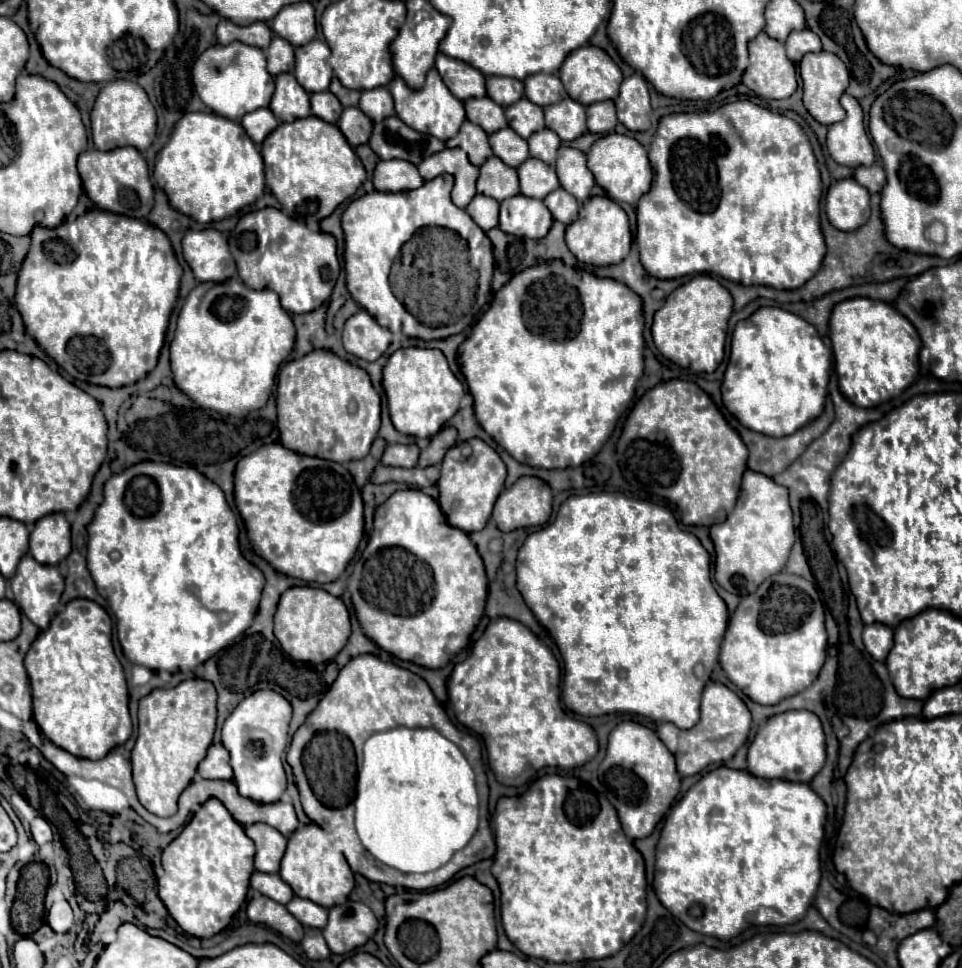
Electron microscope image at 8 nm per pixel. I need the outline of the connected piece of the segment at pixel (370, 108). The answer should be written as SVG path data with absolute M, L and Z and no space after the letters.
M386 86L374 90L362 90L360 110L374 122L382 122L382 118L390 118L390 114L394 114L394 102L390 98L390 90Z

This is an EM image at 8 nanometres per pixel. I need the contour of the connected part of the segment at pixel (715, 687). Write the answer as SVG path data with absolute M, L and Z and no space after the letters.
M708 682L702 694L702 718L690 730L680 730L670 722L662 722L656 728L658 738L666 744L666 748L676 758L676 768L680 776L692 776L716 762L728 762L734 758L736 750L748 740L750 732L750 710L746 704L720 682Z

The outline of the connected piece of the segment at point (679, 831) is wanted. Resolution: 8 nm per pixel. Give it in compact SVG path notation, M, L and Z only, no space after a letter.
M716 768L702 776L688 792L686 796L670 810L664 830L660 834L658 846L656 846L656 866L654 866L654 890L662 906L666 906L680 922L684 922L690 930L714 936L718 940L730 940L738 936L744 928L758 924L758 926L786 926L794 924L804 918L808 906L814 900L814 894L820 884L820 844L824 836L824 820L826 820L826 804L822 798L810 788L810 784L800 782L786 782L786 780L764 780L756 778L750 772L744 770L732 770L732 768Z

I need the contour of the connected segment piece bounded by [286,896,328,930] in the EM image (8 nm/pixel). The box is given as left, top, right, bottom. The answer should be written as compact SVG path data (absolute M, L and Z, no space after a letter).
M294 896L292 902L286 904L286 908L290 910L290 914L294 914L294 918L298 918L298 922L302 922L304 926L310 926L310 928L324 928L326 926L326 914L328 910L310 902L310 900L304 900L304 898L298 898Z

